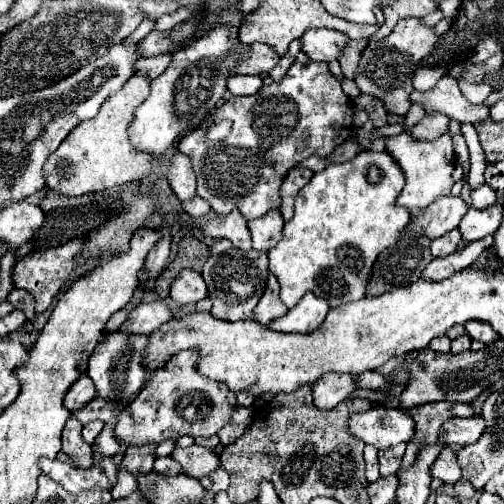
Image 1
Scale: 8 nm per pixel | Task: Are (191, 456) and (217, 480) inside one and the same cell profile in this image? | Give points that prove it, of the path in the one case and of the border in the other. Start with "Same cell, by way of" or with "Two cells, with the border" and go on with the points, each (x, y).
Two cells, with the border (198, 479), (200, 477), (203, 477), (204, 475), (207, 475), (208, 473), (212, 473), (212, 471), (219, 469), (221, 466)

